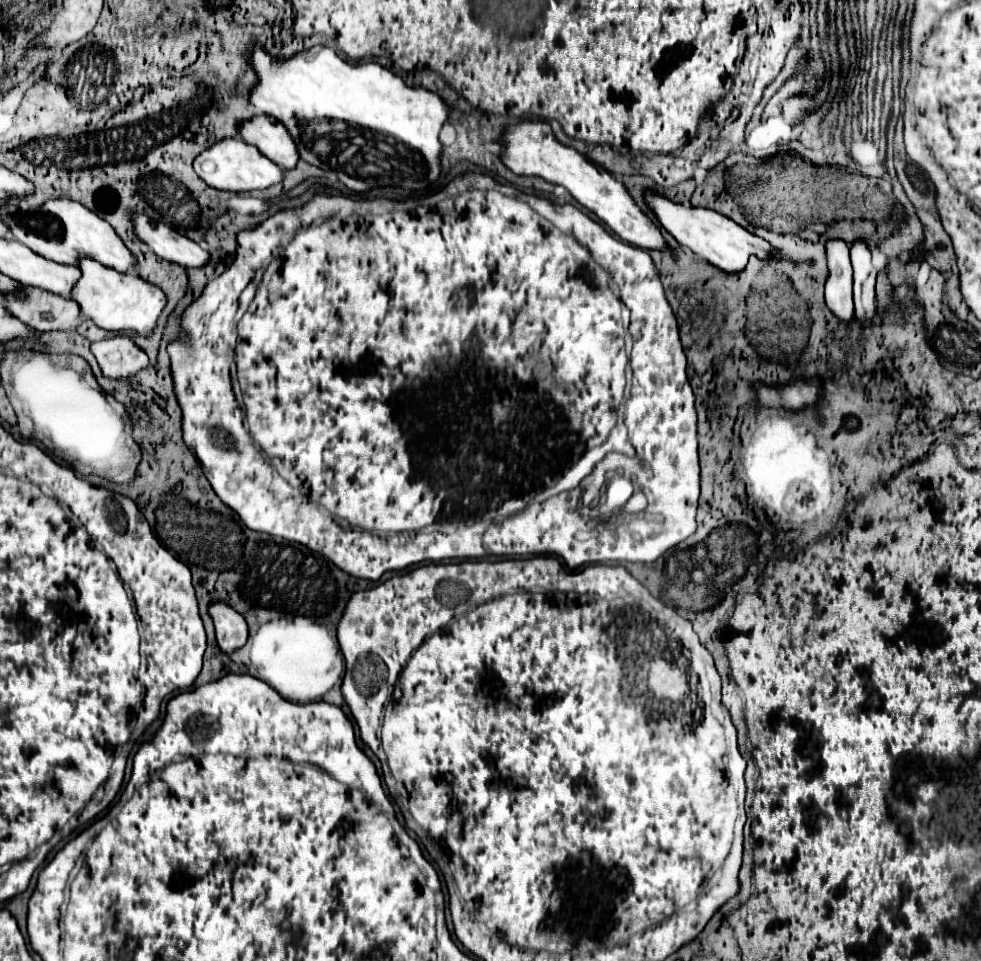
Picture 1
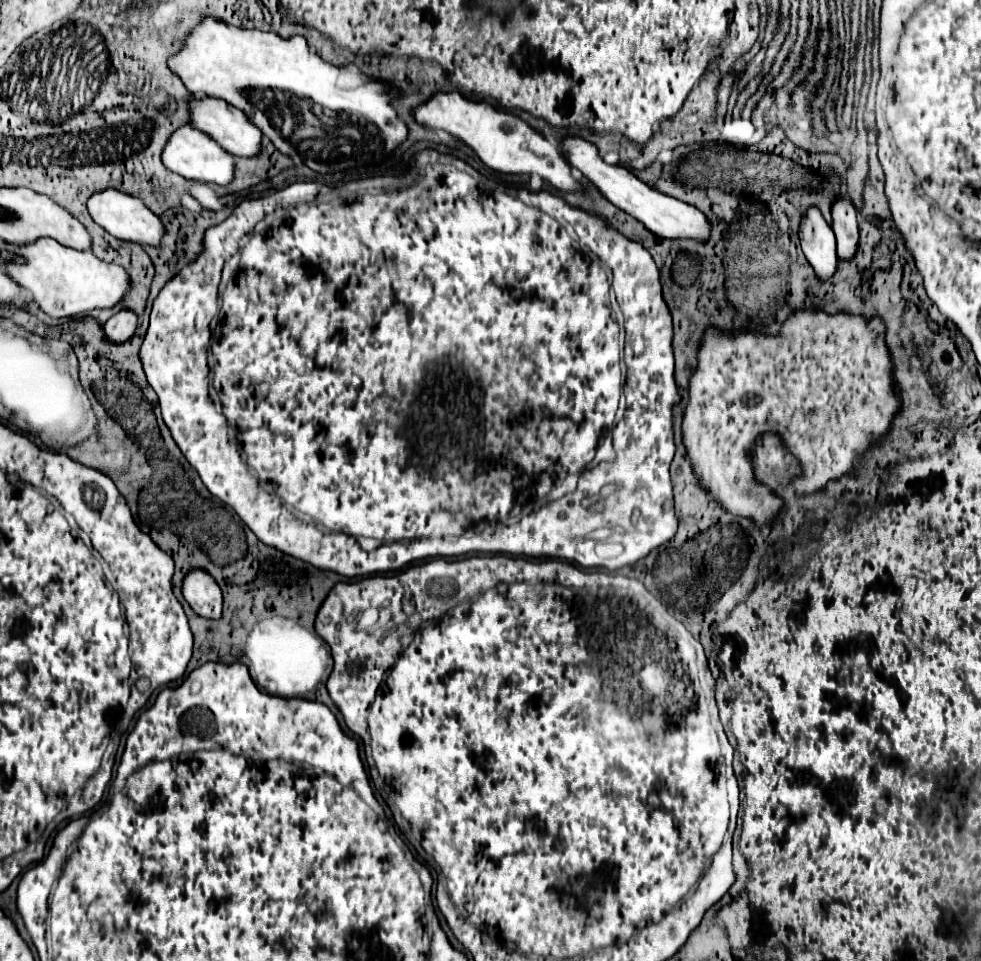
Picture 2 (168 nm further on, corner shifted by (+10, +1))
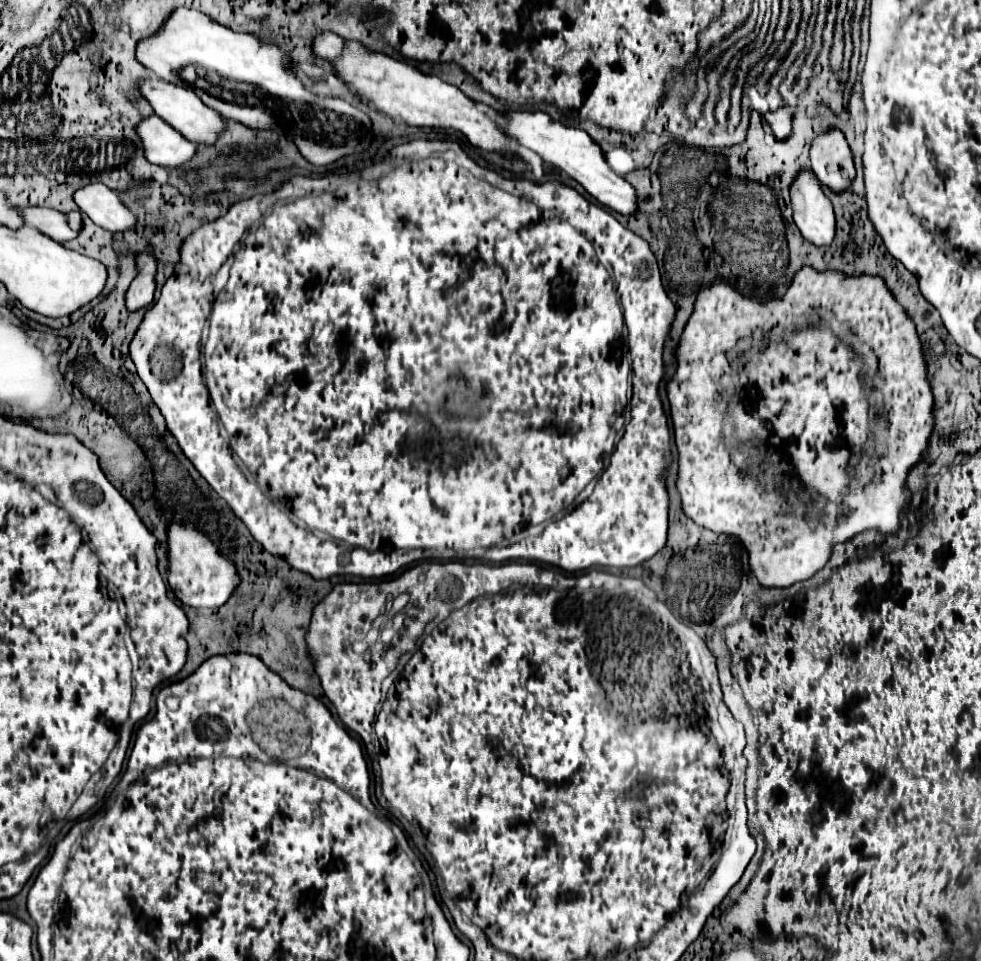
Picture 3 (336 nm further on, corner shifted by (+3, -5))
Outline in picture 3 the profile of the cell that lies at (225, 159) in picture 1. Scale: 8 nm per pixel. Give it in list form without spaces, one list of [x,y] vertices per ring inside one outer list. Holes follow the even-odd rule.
[[[147,117],[137,125],[137,133],[145,147],[145,157],[153,165],[179,169],[197,155],[197,145],[183,139],[179,131],[159,117]]]

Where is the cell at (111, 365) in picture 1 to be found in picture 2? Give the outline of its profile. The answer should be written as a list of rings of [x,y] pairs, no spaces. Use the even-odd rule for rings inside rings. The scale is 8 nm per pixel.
[[[122,309],[104,323],[104,331],[110,341],[126,341],[128,337],[134,335],[136,327],[138,315],[132,309]]]

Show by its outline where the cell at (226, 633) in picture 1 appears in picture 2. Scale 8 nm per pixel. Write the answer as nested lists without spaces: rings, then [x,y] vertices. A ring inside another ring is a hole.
[[[200,567],[190,569],[182,581],[182,595],[198,615],[208,619],[220,619],[222,593],[208,571]]]

